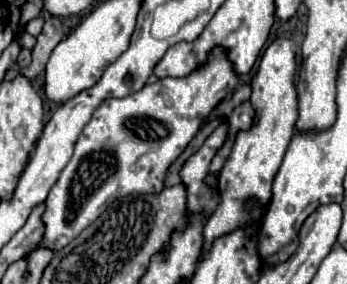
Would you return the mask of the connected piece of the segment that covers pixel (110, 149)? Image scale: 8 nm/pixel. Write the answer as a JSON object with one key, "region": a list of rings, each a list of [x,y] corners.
{"region":[[[214,49],[206,65],[198,67],[188,77],[182,77],[182,79],[164,77],[152,85],[144,85],[140,91],[128,97],[106,99],[92,113],[92,119],[88,121],[88,125],[84,127],[82,135],[76,141],[76,149],[74,149],[70,163],[62,169],[56,185],[48,193],[46,209],[42,213],[44,235],[38,247],[58,253],[60,249],[64,249],[64,245],[76,239],[88,225],[92,225],[96,217],[100,217],[100,213],[104,213],[104,209],[118,197],[132,195],[132,193],[160,193],[164,189],[164,177],[166,177],[168,167],[182,155],[182,151],[200,131],[200,127],[204,125],[208,115],[214,111],[214,107],[222,99],[232,95],[238,81],[240,79],[234,73],[230,61],[226,59],[224,49]]]}

